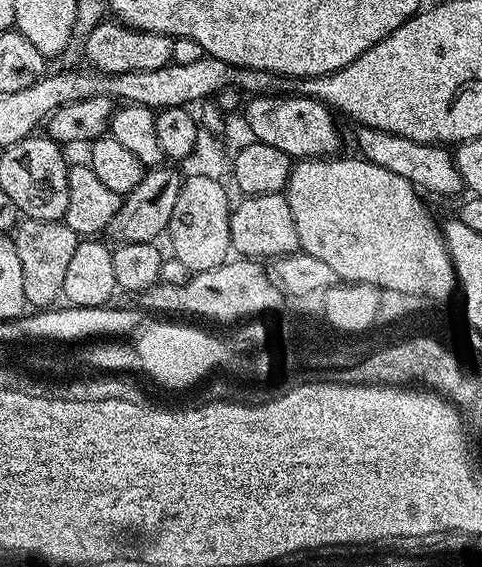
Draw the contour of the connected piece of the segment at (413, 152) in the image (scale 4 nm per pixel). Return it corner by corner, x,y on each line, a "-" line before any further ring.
360,126
357,129
356,146
359,157
365,162
373,162
397,176
402,176
417,191
428,194
441,194
444,198
452,198
455,194
463,195
466,187
462,172
456,166
456,160
451,149
431,142
410,140
406,136
398,136
390,132
382,132
378,128

